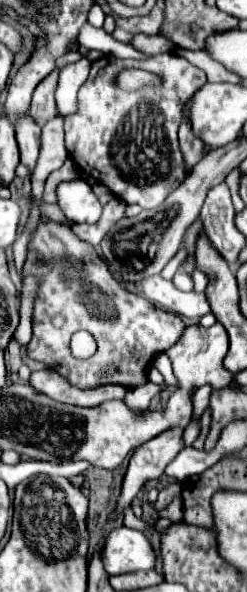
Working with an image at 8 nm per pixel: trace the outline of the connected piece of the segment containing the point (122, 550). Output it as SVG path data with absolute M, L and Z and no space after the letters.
M120 526L108 532L104 544L104 568L110 576L154 570L154 566L156 552L140 530Z

